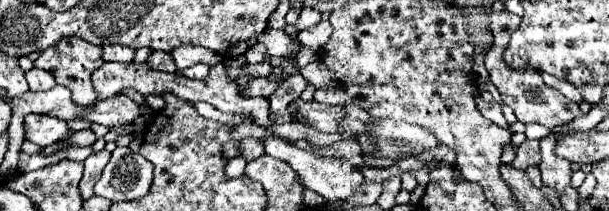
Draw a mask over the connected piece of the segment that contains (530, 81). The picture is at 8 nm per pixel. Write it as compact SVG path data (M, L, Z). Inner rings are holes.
M496 38L496 42L492 44L492 48L484 56L484 66L486 66L488 74L490 74L492 84L498 88L504 104L508 104L514 110L514 114L516 114L516 118L520 122L524 122L524 124L538 122L538 124L548 126L552 130L556 126L562 126L562 124L566 124L566 122L582 116L582 112L580 112L580 108L578 108L576 102L570 102L560 90L550 88L550 86L544 84L541 72L536 72L531 67L528 70L508 68L506 62L502 60L502 52L504 52L504 40Z

